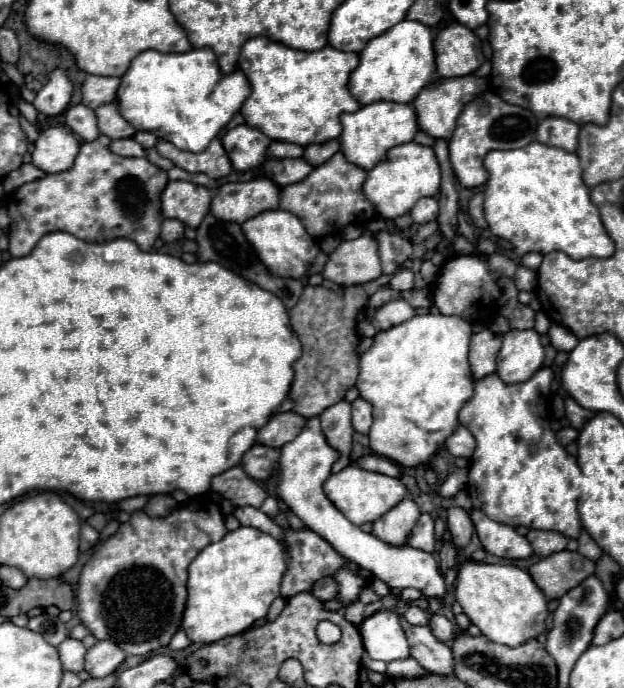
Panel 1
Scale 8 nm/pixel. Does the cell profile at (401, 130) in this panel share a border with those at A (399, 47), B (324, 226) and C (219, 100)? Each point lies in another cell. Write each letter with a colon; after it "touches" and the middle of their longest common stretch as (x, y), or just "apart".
A: touches (387, 101)
B: touches (351, 161)
C: apart

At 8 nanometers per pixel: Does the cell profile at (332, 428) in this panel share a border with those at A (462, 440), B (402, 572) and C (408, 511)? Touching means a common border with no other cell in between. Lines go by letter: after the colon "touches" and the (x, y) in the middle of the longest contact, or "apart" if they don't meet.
A: apart
B: touches (328, 443)
C: apart

